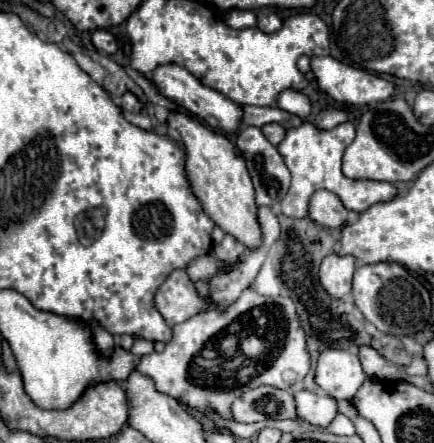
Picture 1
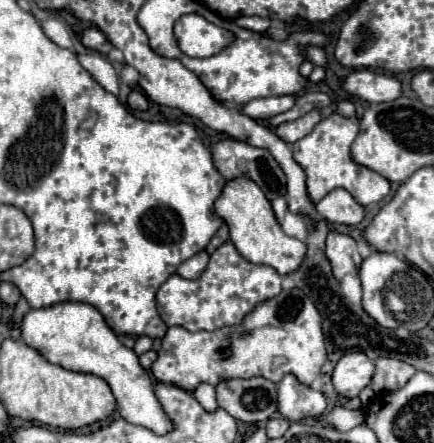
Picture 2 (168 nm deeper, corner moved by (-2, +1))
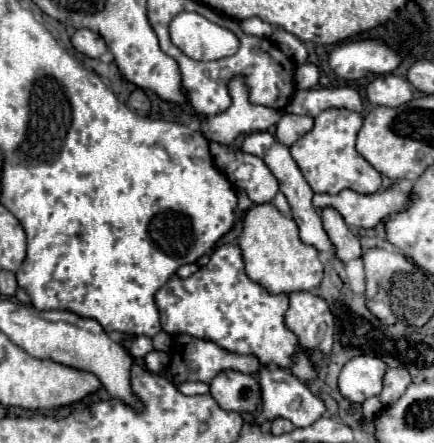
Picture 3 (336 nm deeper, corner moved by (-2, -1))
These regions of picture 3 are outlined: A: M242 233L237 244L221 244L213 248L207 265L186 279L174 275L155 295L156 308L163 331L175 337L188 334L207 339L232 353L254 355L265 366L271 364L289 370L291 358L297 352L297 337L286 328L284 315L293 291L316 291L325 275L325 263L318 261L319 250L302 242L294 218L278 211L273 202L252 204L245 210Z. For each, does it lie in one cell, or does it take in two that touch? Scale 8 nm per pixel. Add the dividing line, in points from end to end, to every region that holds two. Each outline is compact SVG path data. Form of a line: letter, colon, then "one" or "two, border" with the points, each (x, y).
A: two, border (237, 244), (245, 272), (253, 280), (259, 282), (269, 292), (285, 292), (288, 294)

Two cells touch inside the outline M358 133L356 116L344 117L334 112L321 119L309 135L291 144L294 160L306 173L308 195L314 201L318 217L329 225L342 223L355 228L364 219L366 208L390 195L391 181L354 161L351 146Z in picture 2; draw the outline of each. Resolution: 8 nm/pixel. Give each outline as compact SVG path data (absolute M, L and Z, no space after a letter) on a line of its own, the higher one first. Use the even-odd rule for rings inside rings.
M338 112L321 119L306 137L291 144L294 160L302 166L306 173L308 195L314 204L326 196L332 189L346 189L354 196L357 203L366 208L380 203L391 190L391 181L382 177L376 171L356 163L351 155L351 146L359 133L359 119L356 116L344 117Z
M341 188L327 192L326 196L322 196L322 199L315 203L315 206L318 217L327 224L342 223L353 228L362 222L366 212L365 206L357 203L350 192Z

